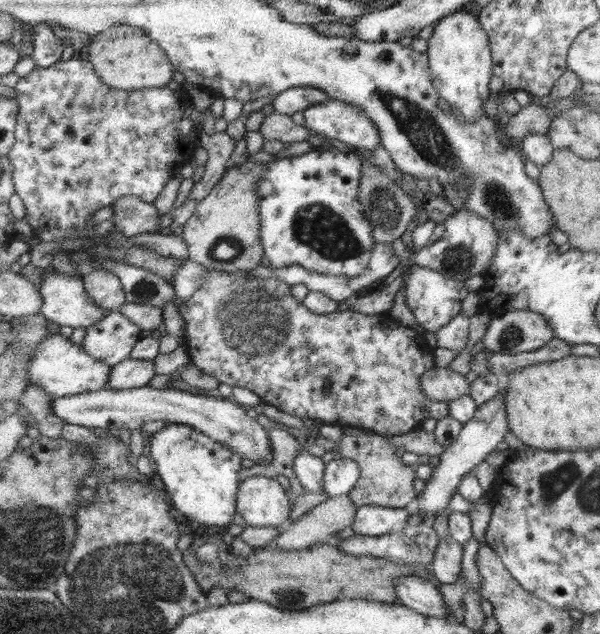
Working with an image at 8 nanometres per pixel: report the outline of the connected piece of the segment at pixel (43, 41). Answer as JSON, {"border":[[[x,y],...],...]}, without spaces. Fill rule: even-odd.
{"border":[[[42,23],[33,27],[34,41],[33,54],[34,61],[38,67],[48,68],[60,62],[62,52],[64,52],[63,41],[52,31],[52,26]]]}

